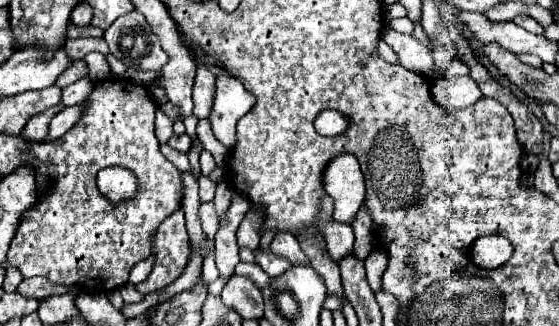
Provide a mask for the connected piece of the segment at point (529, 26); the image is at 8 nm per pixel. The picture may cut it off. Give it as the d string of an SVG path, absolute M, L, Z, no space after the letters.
M517 16L513 22L515 22L515 24L519 24L521 28L525 28L525 30L529 30L529 32L543 34L543 28L541 28L533 18L529 18L529 16Z

